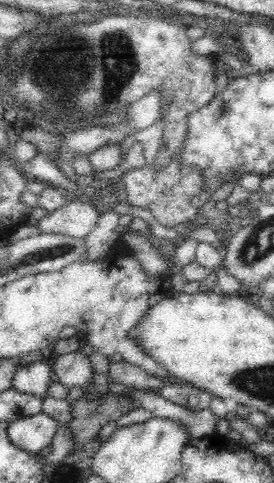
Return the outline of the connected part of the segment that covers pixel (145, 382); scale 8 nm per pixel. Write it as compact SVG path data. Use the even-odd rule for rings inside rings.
M123 360L109 363L107 378L109 382L122 384L132 389L156 390L166 383L162 379L144 372L140 367Z

